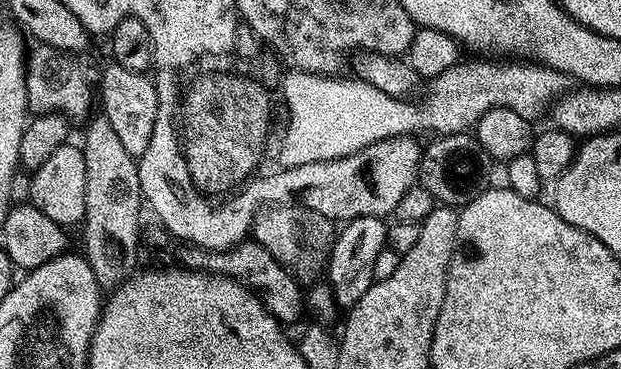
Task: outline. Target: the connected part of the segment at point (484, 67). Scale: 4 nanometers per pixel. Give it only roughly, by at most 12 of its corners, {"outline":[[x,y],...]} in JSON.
{"outline":[[470,59],[414,99],[287,72],[285,167],[389,137],[470,131],[496,107],[531,123],[571,78]]}

